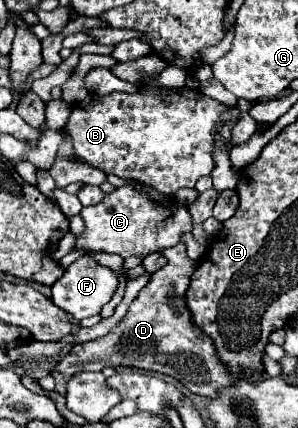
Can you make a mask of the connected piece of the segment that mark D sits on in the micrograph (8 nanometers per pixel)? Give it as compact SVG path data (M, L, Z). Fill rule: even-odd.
M183 242L171 250L163 250L163 256L167 258L167 264L151 274L151 280L131 302L125 318L115 326L115 330L103 338L75 344L71 352L57 364L57 370L61 374L73 376L81 370L101 372L107 366L139 368L173 376L185 388L189 388L189 392L205 398L211 398L215 390L235 382L233 378L227 378L227 370L219 366L219 358L215 358L211 340L203 338L203 334L191 326L191 314L187 314L187 306L183 302L183 292L187 290L197 262L187 256Z

